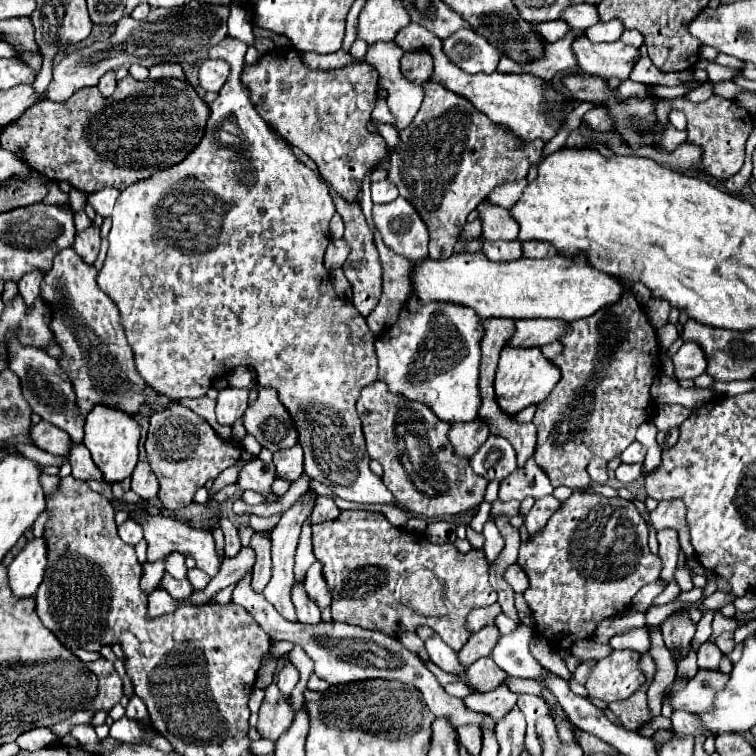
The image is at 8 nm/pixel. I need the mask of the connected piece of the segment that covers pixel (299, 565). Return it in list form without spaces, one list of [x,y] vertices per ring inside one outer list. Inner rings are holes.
[[[309,515],[302,525],[297,555],[295,555],[295,585],[301,583],[307,569],[315,563],[315,555],[313,555],[312,551],[312,525]]]

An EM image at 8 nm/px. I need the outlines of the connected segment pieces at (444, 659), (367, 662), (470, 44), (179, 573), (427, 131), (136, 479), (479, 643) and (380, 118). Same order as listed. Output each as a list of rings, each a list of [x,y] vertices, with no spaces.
[[[433,635],[433,639],[425,641],[425,647],[427,647],[427,651],[429,651],[431,661],[433,661],[439,669],[443,669],[445,673],[459,675],[459,681],[463,681],[463,683],[469,687],[471,693],[481,693],[481,691],[479,691],[479,689],[465,677],[467,669],[461,667],[459,659],[457,659],[457,651],[453,651],[447,643],[443,643],[439,635]]]
[[[251,573],[243,575],[235,589],[233,589],[233,603],[245,607],[253,619],[259,623],[259,627],[273,639],[273,641],[291,641],[297,643],[305,649],[305,653],[313,659],[315,663],[315,675],[331,685],[341,685],[341,683],[353,683],[353,681],[371,681],[371,679],[387,679],[387,681],[401,681],[405,685],[413,685],[419,691],[423,691],[425,703],[429,709],[435,713],[435,717],[449,715],[453,719],[453,725],[485,725],[485,727],[495,727],[495,721],[489,715],[469,711],[463,707],[461,699],[451,697],[445,693],[443,685],[437,681],[437,677],[427,669],[427,665],[415,657],[415,653],[407,651],[397,639],[381,633],[381,631],[369,631],[345,623],[317,623],[317,627],[301,627],[301,623],[287,621],[283,615],[277,613],[277,609],[261,595],[251,589]]]
[[[465,29],[443,41],[449,59],[465,73],[493,73],[499,63],[499,51],[481,35]]]
[[[173,553],[167,559],[167,573],[171,573],[175,579],[185,579],[187,567],[185,567],[185,557],[181,553]]]
[[[423,83],[425,99],[411,125],[401,131],[401,141],[391,153],[387,179],[397,185],[401,197],[417,207],[429,225],[429,257],[453,255],[467,215],[503,183],[525,179],[529,167],[539,161],[543,141],[523,141],[505,125],[495,125],[469,101],[445,91],[441,85]]]
[[[139,461],[133,475],[131,475],[131,489],[141,495],[143,499],[153,499],[157,497],[157,491],[159,491],[159,483],[157,483],[157,477],[155,473],[151,471],[149,463],[147,461]]]
[[[494,624],[483,627],[481,631],[475,633],[475,635],[465,643],[465,647],[459,651],[461,663],[463,663],[465,667],[469,667],[469,665],[475,663],[477,659],[491,655],[493,645],[497,643],[499,635],[501,635],[501,633],[497,631],[497,627],[495,627]]]
[[[379,99],[373,113],[371,113],[371,119],[377,121],[377,123],[387,123],[387,125],[393,125],[393,115],[389,113],[387,105],[385,105],[385,99]]]

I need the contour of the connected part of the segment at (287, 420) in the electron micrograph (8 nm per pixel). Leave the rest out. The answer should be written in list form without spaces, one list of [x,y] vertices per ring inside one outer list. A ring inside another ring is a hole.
[[[259,387],[259,397],[247,407],[243,425],[269,451],[297,445],[297,429],[273,387]]]

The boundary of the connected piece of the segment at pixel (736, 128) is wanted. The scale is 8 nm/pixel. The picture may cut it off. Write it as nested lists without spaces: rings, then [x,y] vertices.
[[[713,95],[705,103],[691,103],[683,97],[659,99],[659,101],[667,101],[671,109],[679,109],[687,115],[687,143],[701,147],[703,157],[699,161],[699,169],[705,175],[713,179],[729,179],[731,175],[739,173],[739,169],[743,167],[743,157],[745,157],[745,141],[749,133],[753,131],[753,119],[743,107],[719,95]]]

